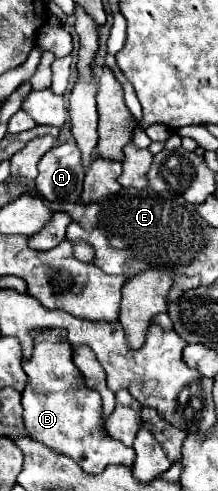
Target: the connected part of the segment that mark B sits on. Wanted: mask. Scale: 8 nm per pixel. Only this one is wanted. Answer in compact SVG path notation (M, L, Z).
M63 332L35 334L35 350L29 362L23 362L27 384L23 390L23 420L31 438L67 452L85 472L103 472L109 462L133 462L135 452L117 440L109 440L107 432L99 432L99 394L79 384L79 370L71 360L73 352Z

